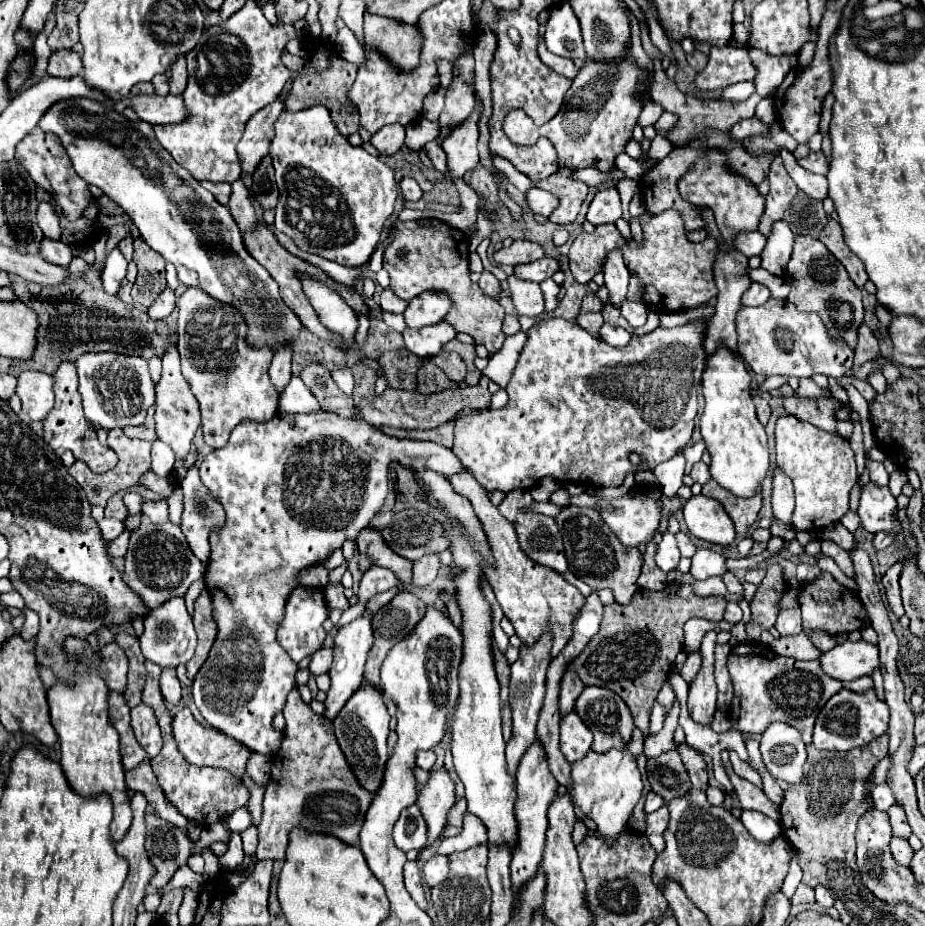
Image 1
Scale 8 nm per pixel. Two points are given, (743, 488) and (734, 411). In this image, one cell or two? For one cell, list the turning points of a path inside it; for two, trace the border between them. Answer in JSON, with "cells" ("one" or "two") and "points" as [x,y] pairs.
{"cells":"one","points":[[731,449]]}

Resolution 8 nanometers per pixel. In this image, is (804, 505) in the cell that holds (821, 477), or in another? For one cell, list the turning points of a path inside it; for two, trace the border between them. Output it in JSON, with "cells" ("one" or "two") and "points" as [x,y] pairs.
{"cells":"one","points":[[809,495]]}

